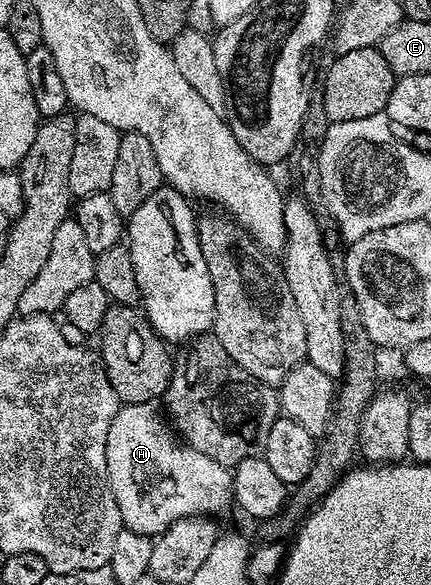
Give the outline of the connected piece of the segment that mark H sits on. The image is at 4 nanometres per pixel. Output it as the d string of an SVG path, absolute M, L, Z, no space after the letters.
M121 404L117 409L115 418L111 422L111 430L107 430L107 474L111 482L111 494L115 494L115 502L119 506L119 514L121 515L122 525L128 531L138 532L150 538L156 538L161 533L168 530L175 522L179 522L179 518L187 518L188 516L204 516L206 518L221 518L221 515L230 507L234 507L233 499L233 473L228 468L224 468L219 462L215 462L215 458L207 458L207 454L199 454L199 450L195 450L184 440L180 439L178 433L156 412L153 404Z

